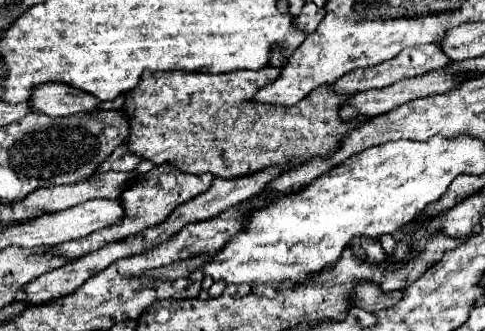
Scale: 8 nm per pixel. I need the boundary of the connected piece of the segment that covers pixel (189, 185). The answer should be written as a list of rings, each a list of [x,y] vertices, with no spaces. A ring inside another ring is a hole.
[[[162,163],[162,165],[156,165],[154,169],[150,169],[148,173],[144,175],[138,175],[138,183],[134,183],[134,187],[128,187],[120,199],[122,199],[122,205],[124,205],[124,217],[118,225],[112,225],[112,227],[106,227],[106,229],[98,229],[94,231],[92,235],[86,235],[82,239],[74,239],[74,241],[66,241],[66,243],[60,243],[60,245],[54,245],[50,247],[52,253],[56,255],[64,255],[64,257],[82,257],[90,251],[96,251],[100,247],[104,247],[106,243],[110,241],[120,241],[120,239],[126,239],[130,235],[136,235],[148,227],[154,227],[158,223],[162,223],[172,211],[174,207],[178,207],[180,203],[184,201],[190,201],[192,197],[196,197],[198,193],[204,193],[206,189],[210,189],[214,177],[198,177],[198,175],[188,175],[188,173],[182,173],[178,171],[176,167],[168,165],[168,163]]]

